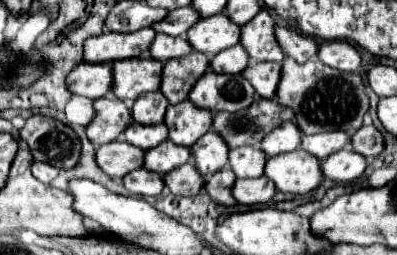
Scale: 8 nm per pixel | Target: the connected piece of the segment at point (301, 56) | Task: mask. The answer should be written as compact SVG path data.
M276 26L274 32L276 32L276 40L278 40L282 52L286 56L294 58L296 62L306 62L308 58L318 54L318 44L312 38L300 34L296 30L290 30L290 28L282 28L282 26Z

